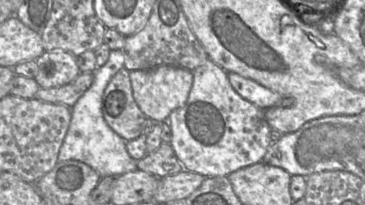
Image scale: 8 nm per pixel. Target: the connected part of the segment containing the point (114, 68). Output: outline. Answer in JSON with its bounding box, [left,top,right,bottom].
[58,49,138,178]

